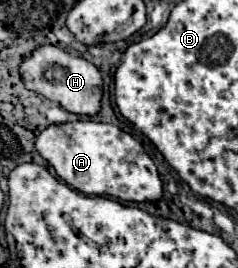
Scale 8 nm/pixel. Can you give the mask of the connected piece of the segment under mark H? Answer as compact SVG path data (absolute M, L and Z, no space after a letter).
M42 45L34 49L20 65L22 83L26 89L44 95L50 101L60 103L66 111L78 115L96 115L102 99L102 75L84 57L74 57L54 45Z

